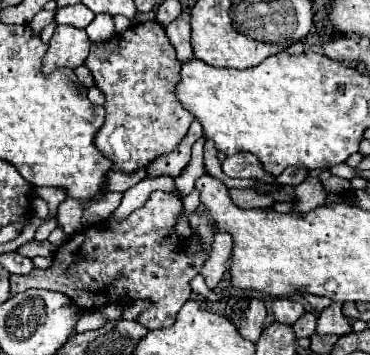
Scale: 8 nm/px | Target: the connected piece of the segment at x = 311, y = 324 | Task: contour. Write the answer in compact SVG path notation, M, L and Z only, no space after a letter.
M306 312L292 328L294 328L294 332L296 332L296 338L302 338L302 336L312 336L314 332L316 332L316 314L314 312Z

